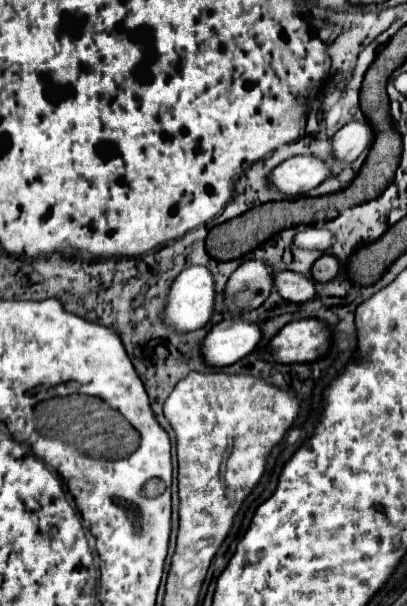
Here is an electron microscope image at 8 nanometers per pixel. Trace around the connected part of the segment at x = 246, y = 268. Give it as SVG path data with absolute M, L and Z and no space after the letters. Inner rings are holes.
M244 261L226 285L226 305L232 315L260 307L274 287L274 269L264 261Z

